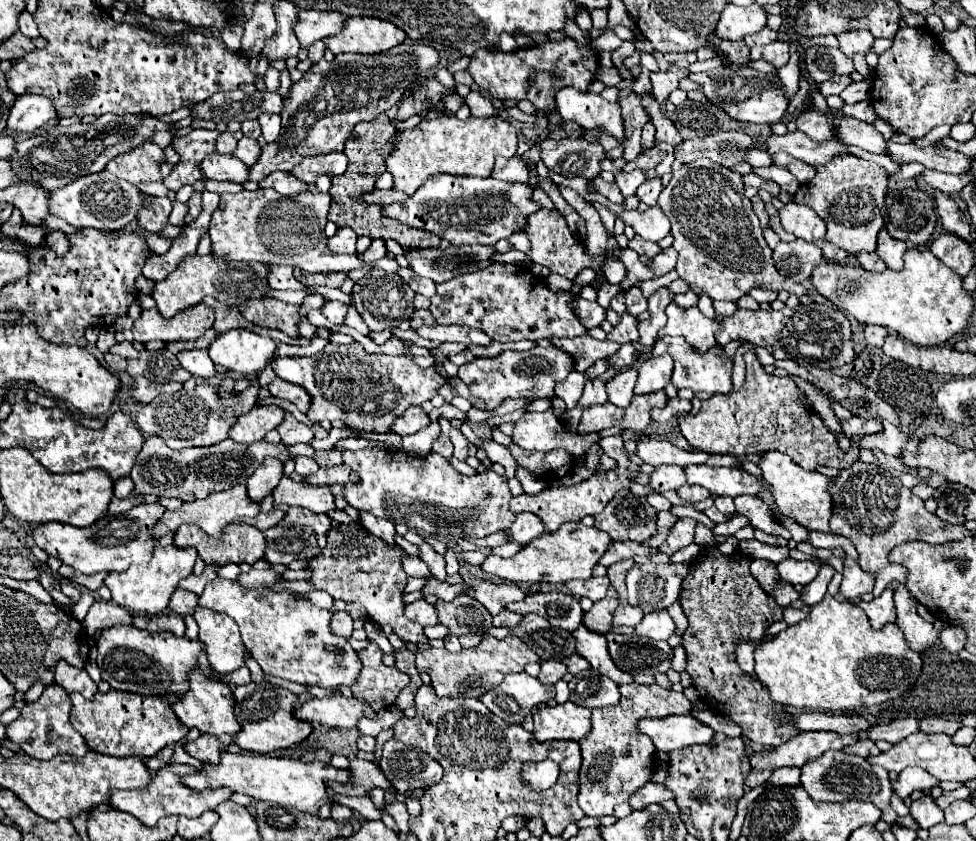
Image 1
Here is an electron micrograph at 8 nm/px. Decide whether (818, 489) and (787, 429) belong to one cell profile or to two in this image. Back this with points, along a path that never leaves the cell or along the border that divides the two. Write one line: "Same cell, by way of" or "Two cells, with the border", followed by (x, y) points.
Two cells, with the border (762, 454), (769, 451), (781, 452), (792, 458), (798, 466), (809, 471), (816, 471)

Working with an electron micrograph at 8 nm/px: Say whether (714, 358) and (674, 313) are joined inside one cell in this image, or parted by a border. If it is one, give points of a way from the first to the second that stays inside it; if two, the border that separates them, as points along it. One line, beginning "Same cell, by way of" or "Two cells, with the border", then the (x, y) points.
Two cells, with the border (659, 337), (682, 337), (699, 353), (707, 352), (710, 348), (715, 348), (717, 345)

